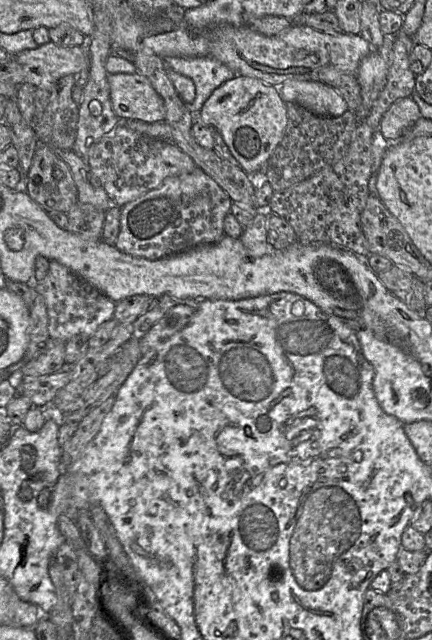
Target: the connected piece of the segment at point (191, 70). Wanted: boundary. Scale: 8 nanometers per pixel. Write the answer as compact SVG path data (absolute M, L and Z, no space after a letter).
M211 56L166 57L164 62L169 73L174 71L193 81L196 96L191 104L187 104L193 114L200 112L216 88L235 76L231 69Z

